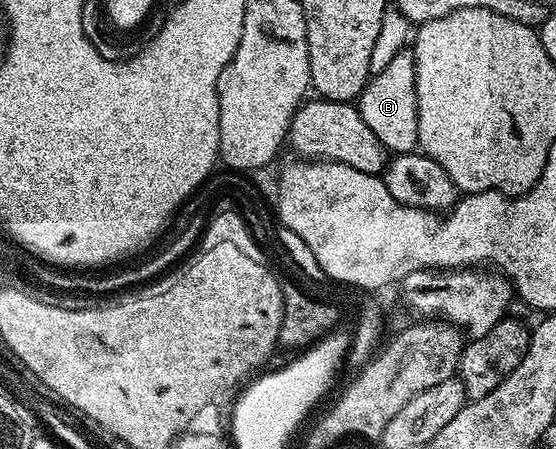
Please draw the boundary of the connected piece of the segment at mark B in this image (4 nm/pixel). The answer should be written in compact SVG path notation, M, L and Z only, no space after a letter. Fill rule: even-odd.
M404 50L395 55L383 70L369 77L355 107L361 113L363 122L371 129L371 134L379 138L386 153L411 152L418 147L417 142L417 91L415 90L415 66L413 53Z

